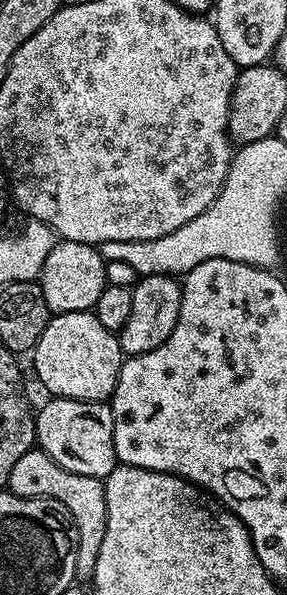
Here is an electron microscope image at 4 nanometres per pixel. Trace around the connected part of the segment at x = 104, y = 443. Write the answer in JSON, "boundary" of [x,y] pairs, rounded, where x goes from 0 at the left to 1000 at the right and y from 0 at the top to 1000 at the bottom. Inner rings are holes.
{"boundary":[[[185,667],[139,689],[122,694],[129,709],[125,746],[206,778],[233,792],[261,792],[261,798],[317,798],[362,803],[387,798],[394,787],[408,783],[411,771],[401,765],[401,711],[394,709],[390,679],[359,674],[279,674],[275,671],[220,671]]]}

